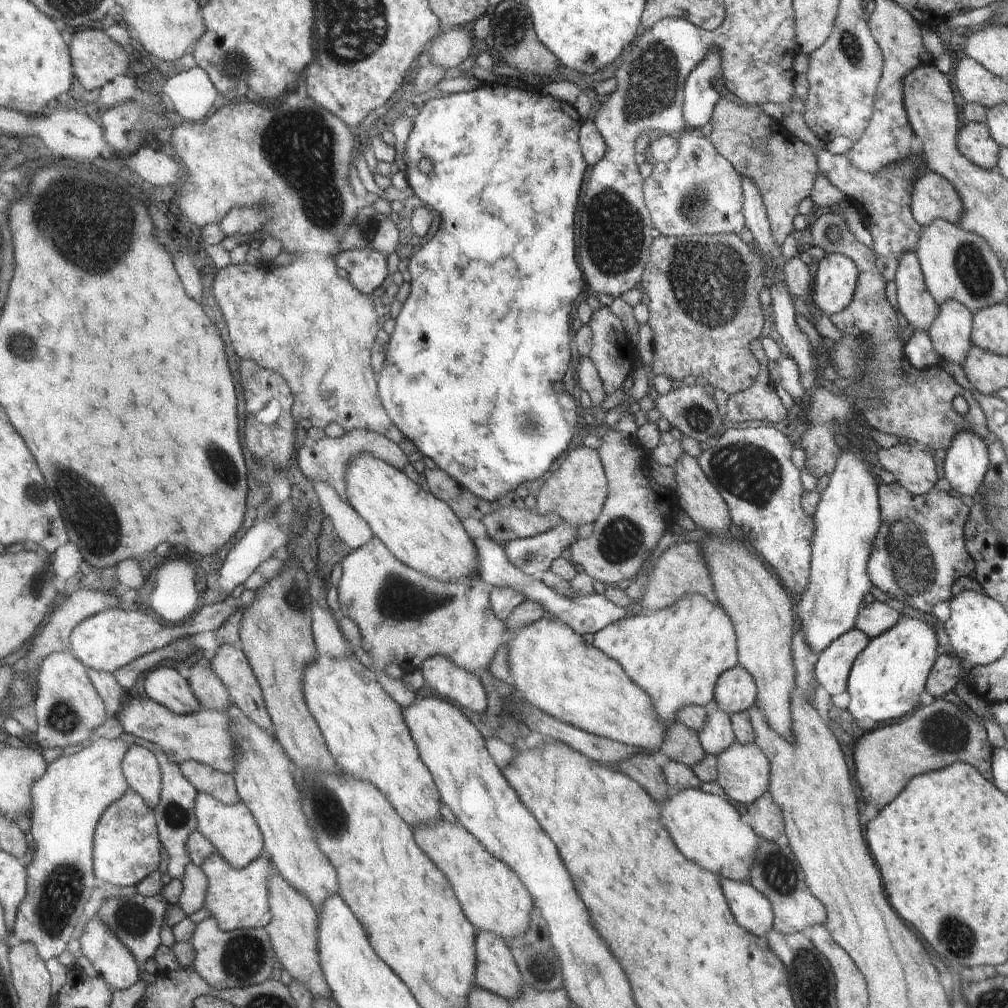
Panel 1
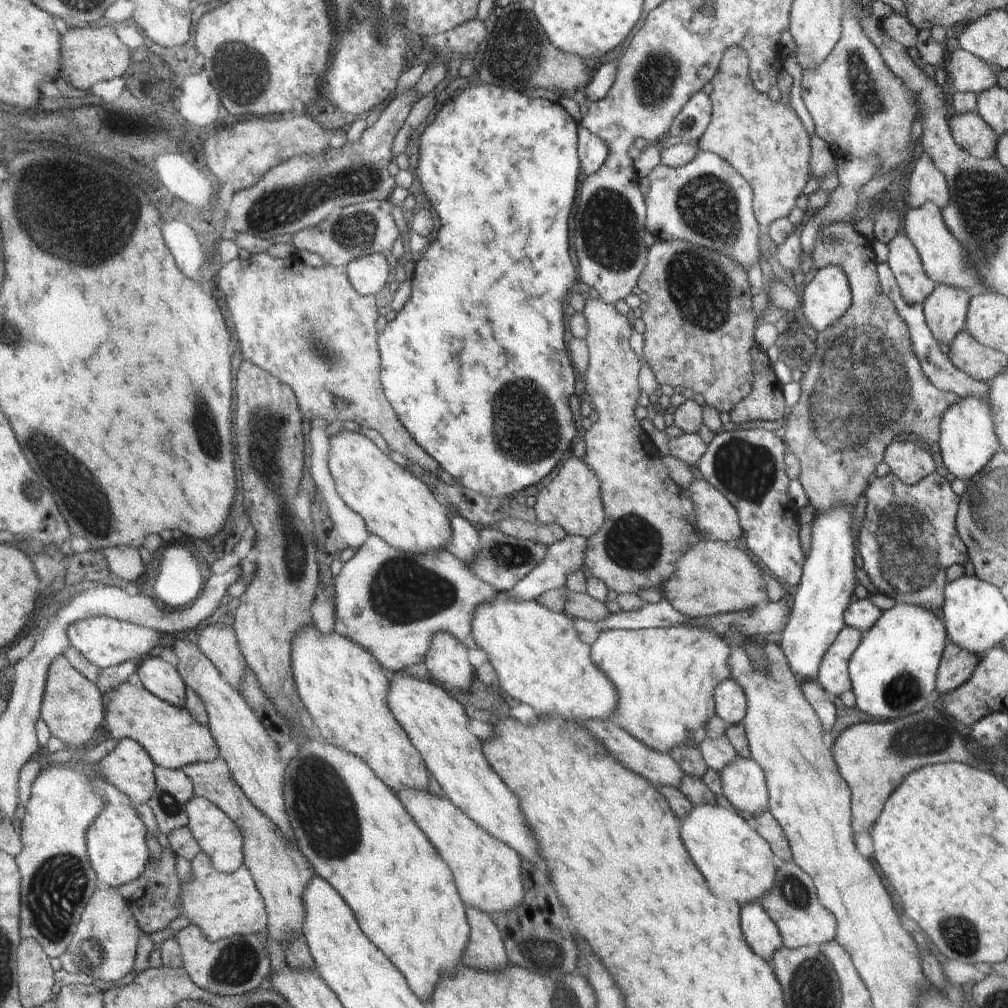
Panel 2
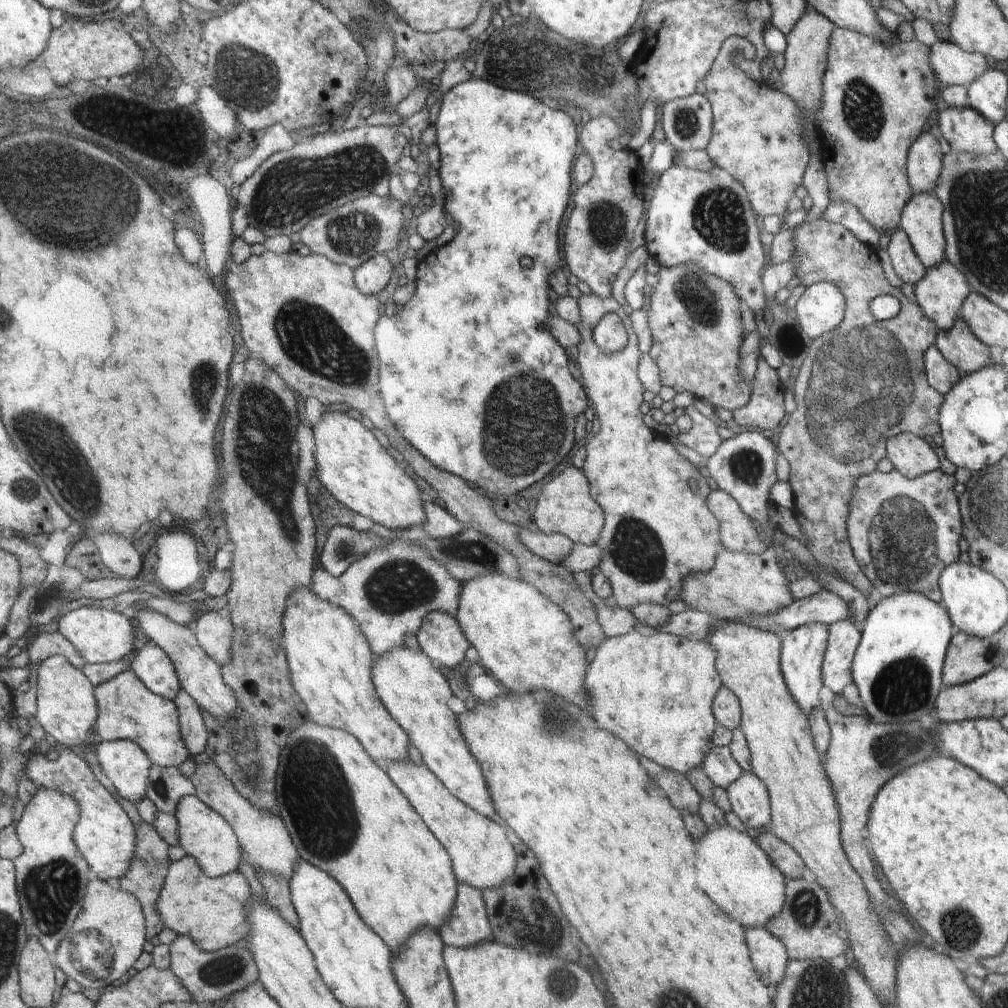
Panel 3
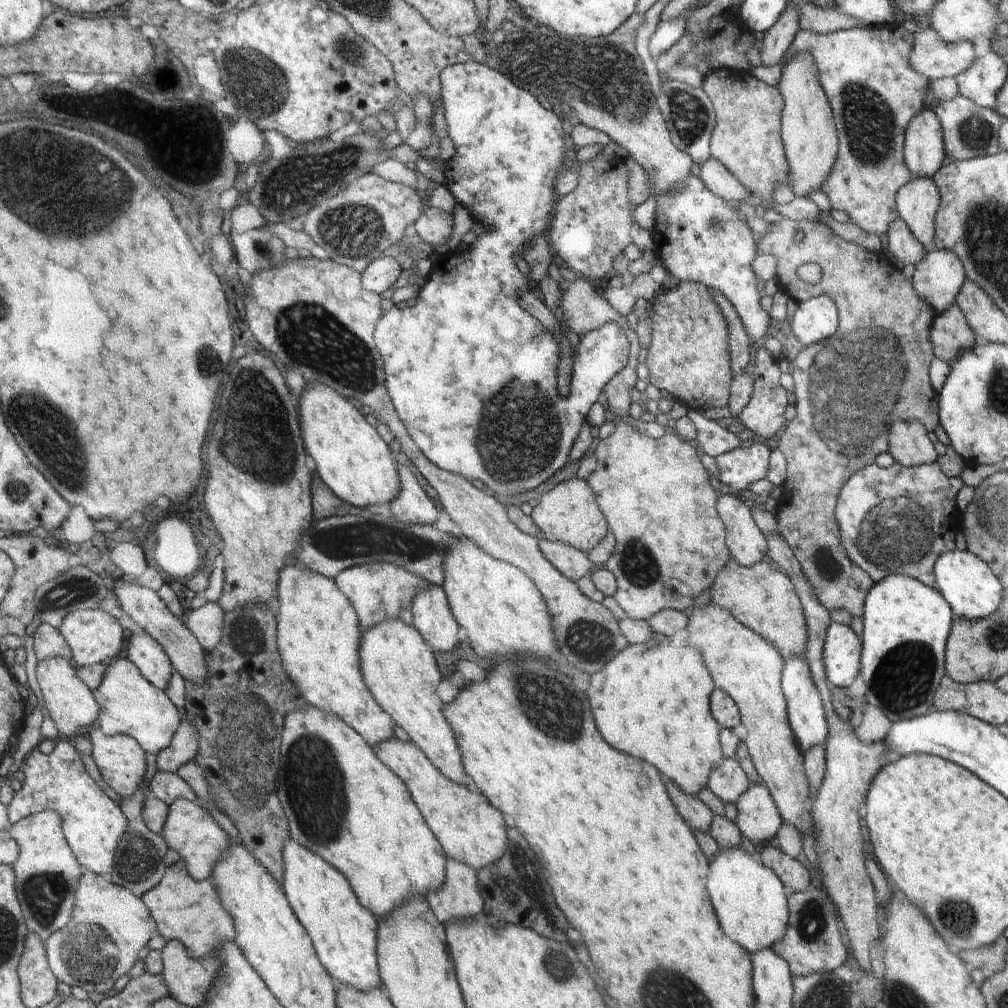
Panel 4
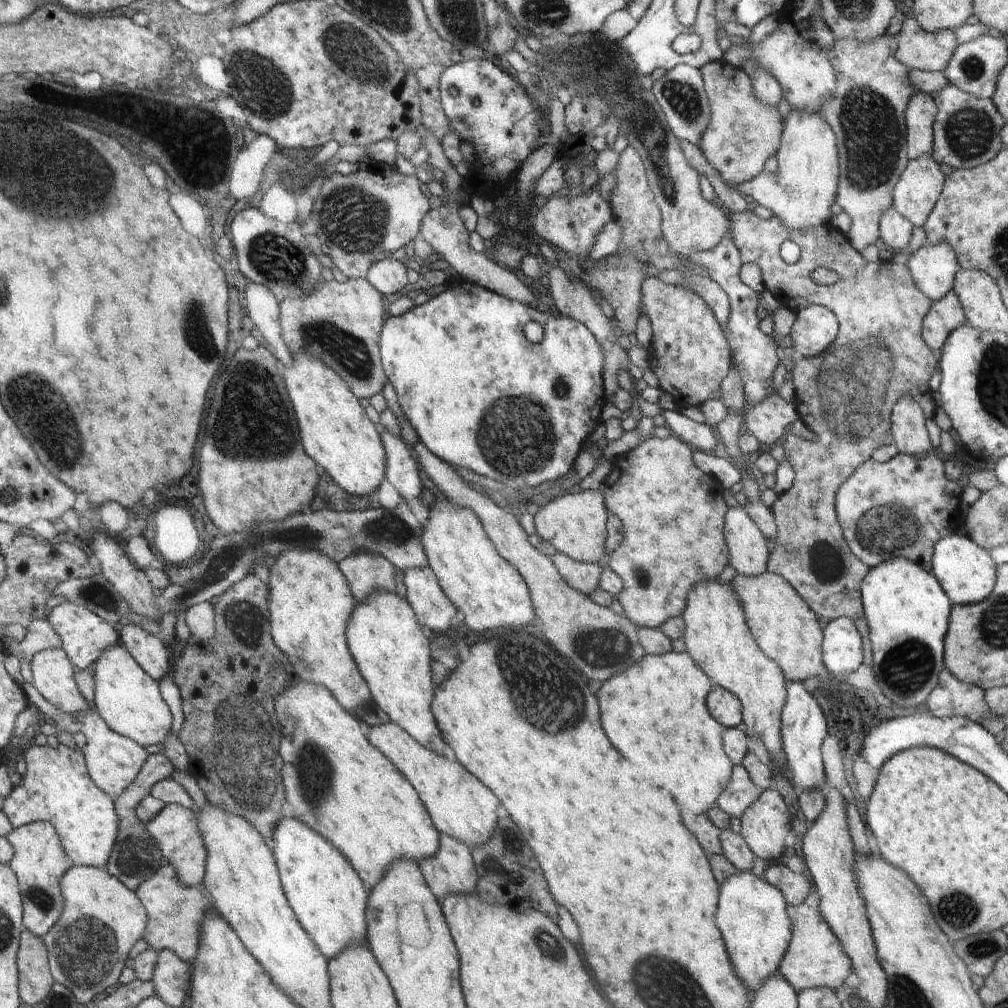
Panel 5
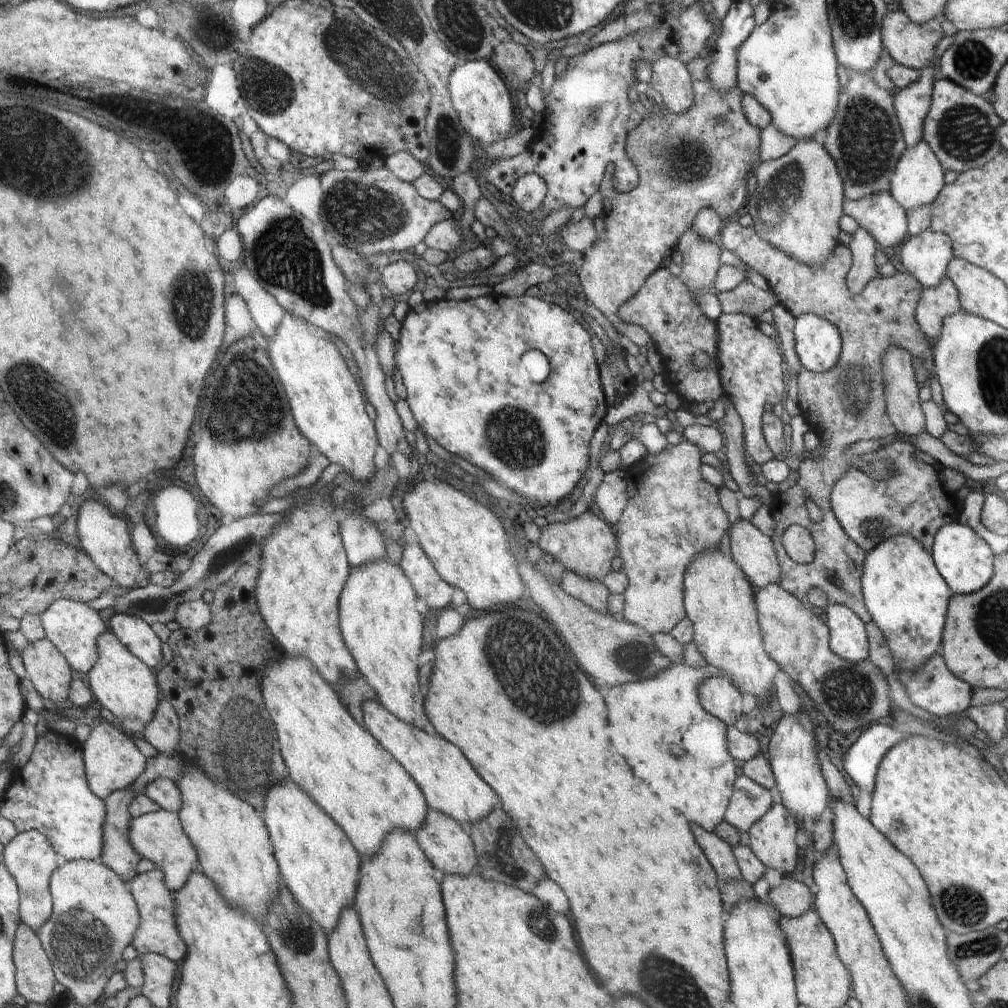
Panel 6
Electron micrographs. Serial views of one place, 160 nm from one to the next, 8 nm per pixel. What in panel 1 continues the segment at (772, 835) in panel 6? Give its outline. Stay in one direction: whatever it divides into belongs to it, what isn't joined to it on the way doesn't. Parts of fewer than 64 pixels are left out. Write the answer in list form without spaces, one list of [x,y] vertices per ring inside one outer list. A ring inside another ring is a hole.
[[[734,742],[724,752],[717,756],[717,782],[734,802],[746,804],[756,803],[769,790],[769,782],[772,778],[772,769],[768,756],[758,748],[756,744],[740,744]]]

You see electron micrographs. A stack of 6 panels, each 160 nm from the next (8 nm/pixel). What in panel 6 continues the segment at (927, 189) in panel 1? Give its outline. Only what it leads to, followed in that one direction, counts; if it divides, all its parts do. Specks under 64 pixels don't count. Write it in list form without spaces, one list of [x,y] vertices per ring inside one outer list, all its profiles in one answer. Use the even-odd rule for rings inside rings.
[[[934,66],[920,71],[920,78],[896,91],[894,108],[897,109],[898,120],[901,122],[905,144],[912,148],[916,146],[925,132],[925,120],[932,106],[932,82],[934,82]]]

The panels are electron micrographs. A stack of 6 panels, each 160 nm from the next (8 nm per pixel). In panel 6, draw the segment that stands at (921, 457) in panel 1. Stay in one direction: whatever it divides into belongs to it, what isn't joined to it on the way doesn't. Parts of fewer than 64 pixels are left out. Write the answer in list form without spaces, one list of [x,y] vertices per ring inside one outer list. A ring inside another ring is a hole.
[[[890,345],[881,356],[881,372],[884,374],[885,399],[888,405],[889,419],[897,426],[898,433],[914,436],[924,430],[924,416],[918,402],[918,384],[914,380],[912,360],[914,355],[898,345]]]

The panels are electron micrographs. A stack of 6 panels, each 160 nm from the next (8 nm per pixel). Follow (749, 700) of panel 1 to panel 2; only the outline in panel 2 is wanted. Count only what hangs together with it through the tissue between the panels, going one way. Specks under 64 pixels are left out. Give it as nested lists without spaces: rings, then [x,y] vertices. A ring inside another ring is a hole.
[[[730,678],[716,688],[716,714],[729,725],[740,724],[748,710],[745,693],[736,681]]]

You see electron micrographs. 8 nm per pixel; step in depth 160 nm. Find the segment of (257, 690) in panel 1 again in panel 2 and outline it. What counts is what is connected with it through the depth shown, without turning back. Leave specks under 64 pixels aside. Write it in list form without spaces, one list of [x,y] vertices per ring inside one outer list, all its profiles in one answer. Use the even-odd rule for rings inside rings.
[[[214,623],[198,634],[197,647],[222,673],[222,676],[238,691],[244,679],[248,662],[238,644],[236,630],[230,625]]]

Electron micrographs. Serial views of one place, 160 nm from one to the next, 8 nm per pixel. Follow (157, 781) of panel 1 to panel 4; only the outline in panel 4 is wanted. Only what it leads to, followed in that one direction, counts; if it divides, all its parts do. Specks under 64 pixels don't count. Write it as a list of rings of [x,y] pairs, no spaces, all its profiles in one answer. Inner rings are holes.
[[[94,726],[90,732],[92,758],[104,779],[104,782],[122,798],[134,796],[141,787],[146,772],[146,753],[132,736],[122,734],[106,736],[100,728]]]

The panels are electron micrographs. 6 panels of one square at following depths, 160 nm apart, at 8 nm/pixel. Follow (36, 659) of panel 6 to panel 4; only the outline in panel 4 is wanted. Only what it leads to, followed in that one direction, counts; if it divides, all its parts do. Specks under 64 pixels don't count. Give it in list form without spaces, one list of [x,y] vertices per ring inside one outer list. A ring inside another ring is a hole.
[[[46,658],[39,662],[37,676],[41,686],[42,696],[45,701],[45,709],[50,714],[59,737],[69,739],[84,726],[94,727],[98,718],[98,706],[100,702],[93,696],[90,688],[76,676],[76,670],[70,666],[66,658]]]

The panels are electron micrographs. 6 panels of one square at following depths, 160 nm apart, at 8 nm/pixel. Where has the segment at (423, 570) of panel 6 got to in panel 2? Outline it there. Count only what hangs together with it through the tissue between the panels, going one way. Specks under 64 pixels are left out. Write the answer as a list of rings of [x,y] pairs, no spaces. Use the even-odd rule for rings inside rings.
[[[441,632],[432,640],[425,654],[427,672],[449,688],[468,690],[472,682],[472,666],[466,656],[466,646],[450,633]]]

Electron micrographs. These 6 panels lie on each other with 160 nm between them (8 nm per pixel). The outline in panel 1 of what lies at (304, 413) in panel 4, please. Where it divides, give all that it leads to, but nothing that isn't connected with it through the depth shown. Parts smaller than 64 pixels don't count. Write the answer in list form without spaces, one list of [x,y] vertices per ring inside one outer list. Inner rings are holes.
[[[369,452],[358,453],[349,462],[345,479],[348,481],[347,502],[368,523],[373,536],[378,537],[398,560],[439,581],[455,581],[468,575],[477,576],[477,549],[446,501],[434,498],[427,488],[416,488],[416,482],[412,482],[404,471],[396,470]]]

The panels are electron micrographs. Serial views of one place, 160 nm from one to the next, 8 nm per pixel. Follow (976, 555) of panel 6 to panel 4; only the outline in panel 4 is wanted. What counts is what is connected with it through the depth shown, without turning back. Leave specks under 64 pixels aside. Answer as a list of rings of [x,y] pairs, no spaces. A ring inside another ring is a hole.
[[[950,550],[945,555],[938,556],[934,567],[937,589],[952,606],[954,613],[962,620],[984,620],[988,616],[994,616],[998,612],[1004,588],[997,576],[978,556],[970,554],[968,550]]]

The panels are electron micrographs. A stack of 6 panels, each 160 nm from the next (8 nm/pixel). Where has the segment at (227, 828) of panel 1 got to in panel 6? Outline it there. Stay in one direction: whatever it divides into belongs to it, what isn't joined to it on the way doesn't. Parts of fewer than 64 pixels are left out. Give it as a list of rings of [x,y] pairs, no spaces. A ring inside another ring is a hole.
[[[158,809],[156,812],[132,818],[128,835],[135,850],[165,873],[165,885],[171,893],[184,887],[193,872],[200,867],[197,862],[197,849],[185,833],[178,813]]]

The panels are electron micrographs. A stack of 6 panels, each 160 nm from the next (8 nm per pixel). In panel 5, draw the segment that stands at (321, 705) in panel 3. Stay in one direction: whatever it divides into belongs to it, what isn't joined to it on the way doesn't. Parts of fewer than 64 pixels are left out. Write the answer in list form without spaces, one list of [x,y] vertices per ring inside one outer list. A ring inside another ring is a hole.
[[[304,547],[282,552],[265,572],[277,648],[292,662],[300,680],[322,684],[346,712],[355,716],[358,708],[366,708],[373,699],[348,649],[346,624],[356,600],[341,568],[326,554]]]

